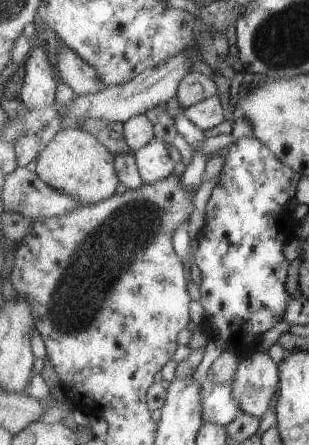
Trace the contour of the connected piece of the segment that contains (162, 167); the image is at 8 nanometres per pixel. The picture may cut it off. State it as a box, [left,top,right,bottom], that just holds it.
[134,138,177,184]

